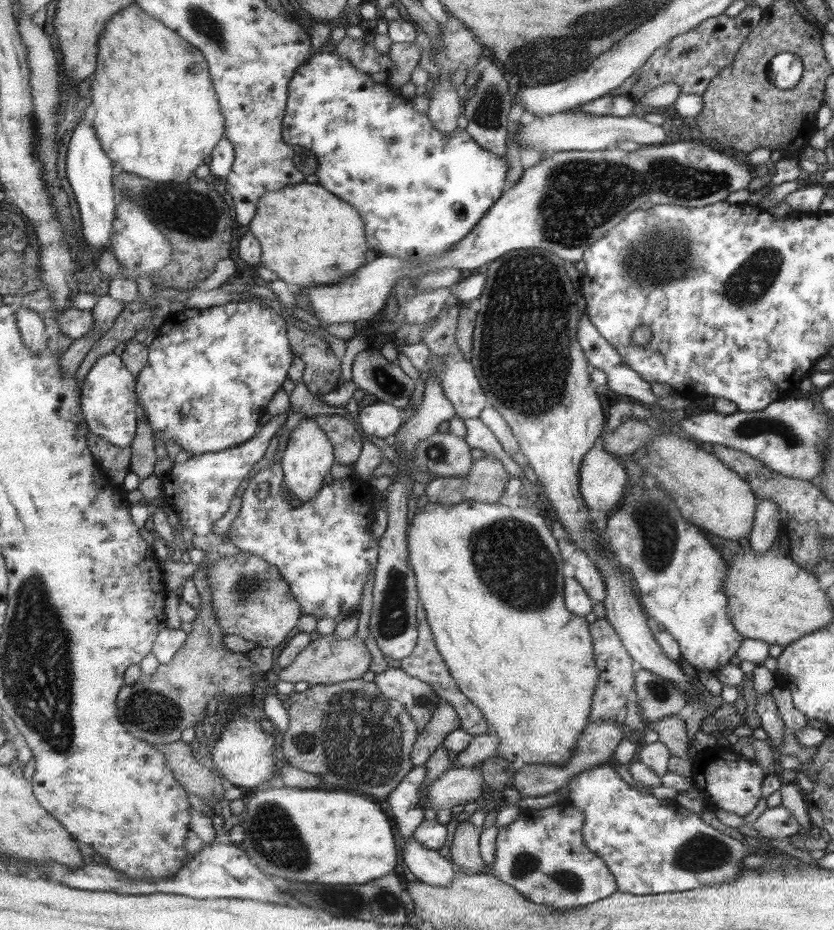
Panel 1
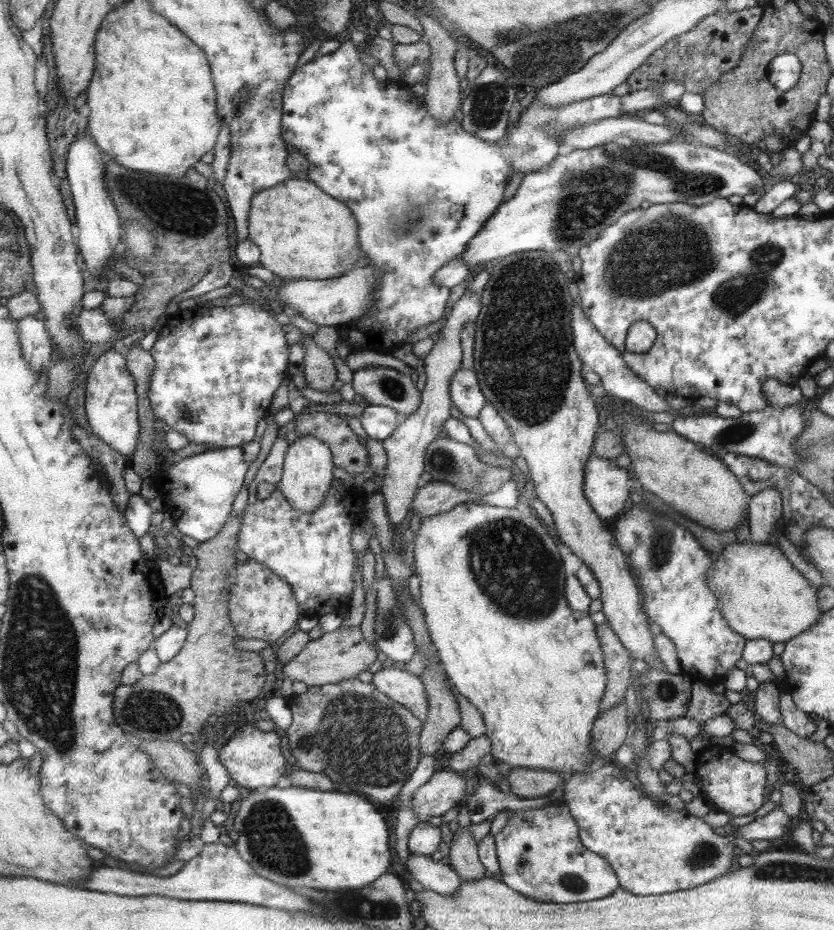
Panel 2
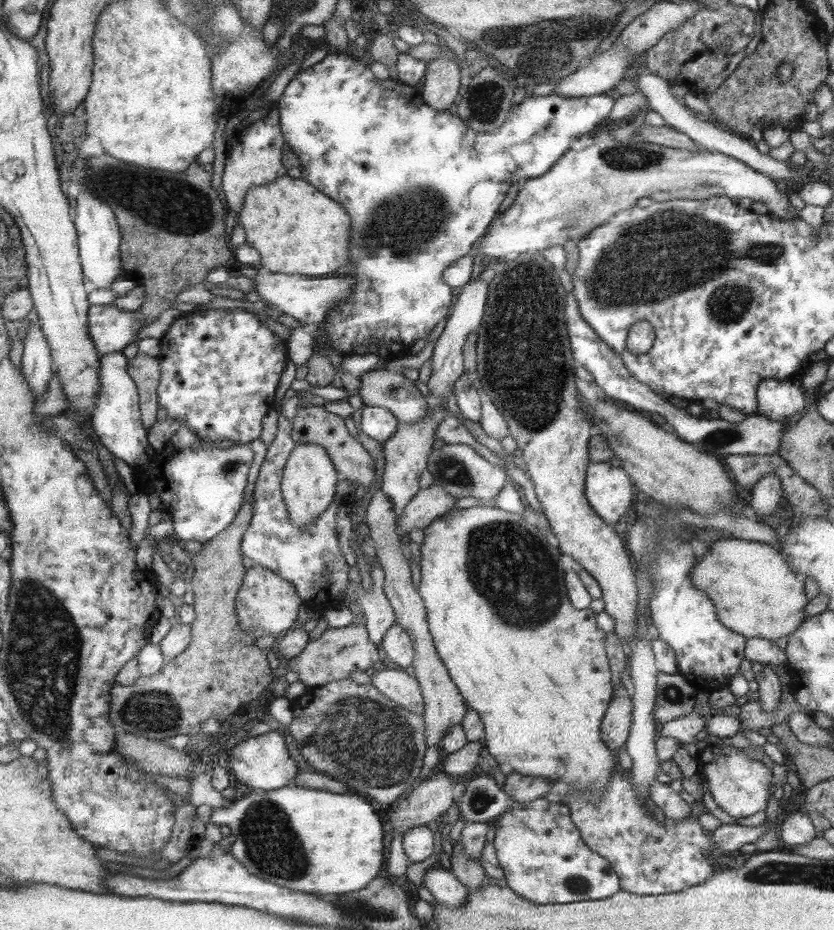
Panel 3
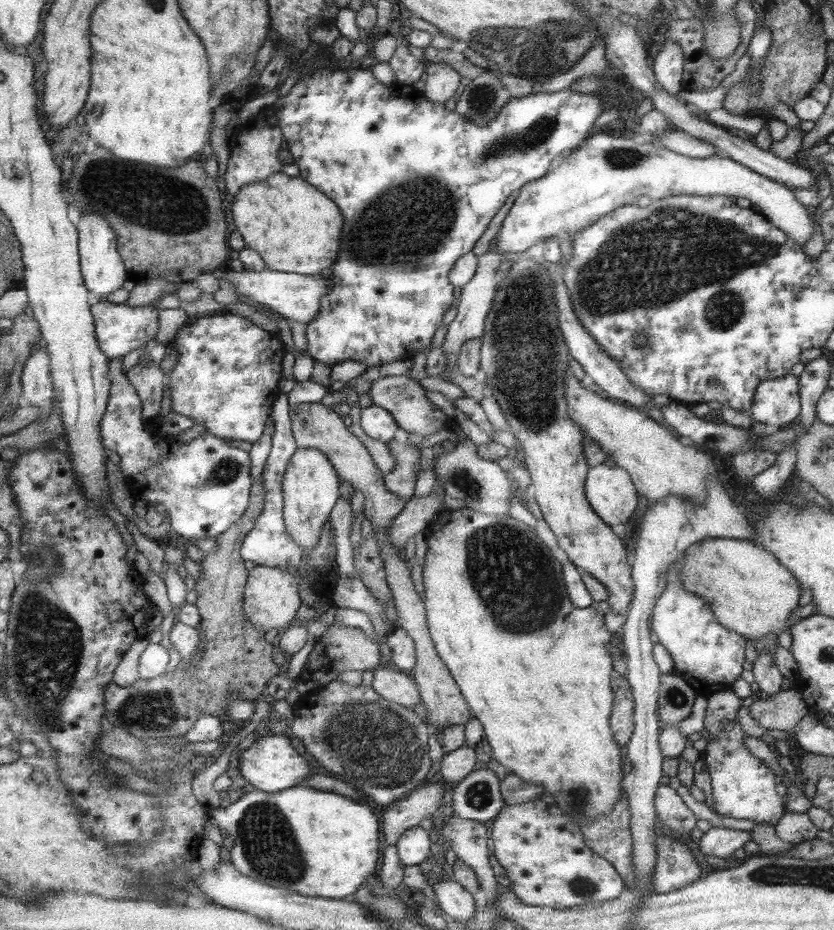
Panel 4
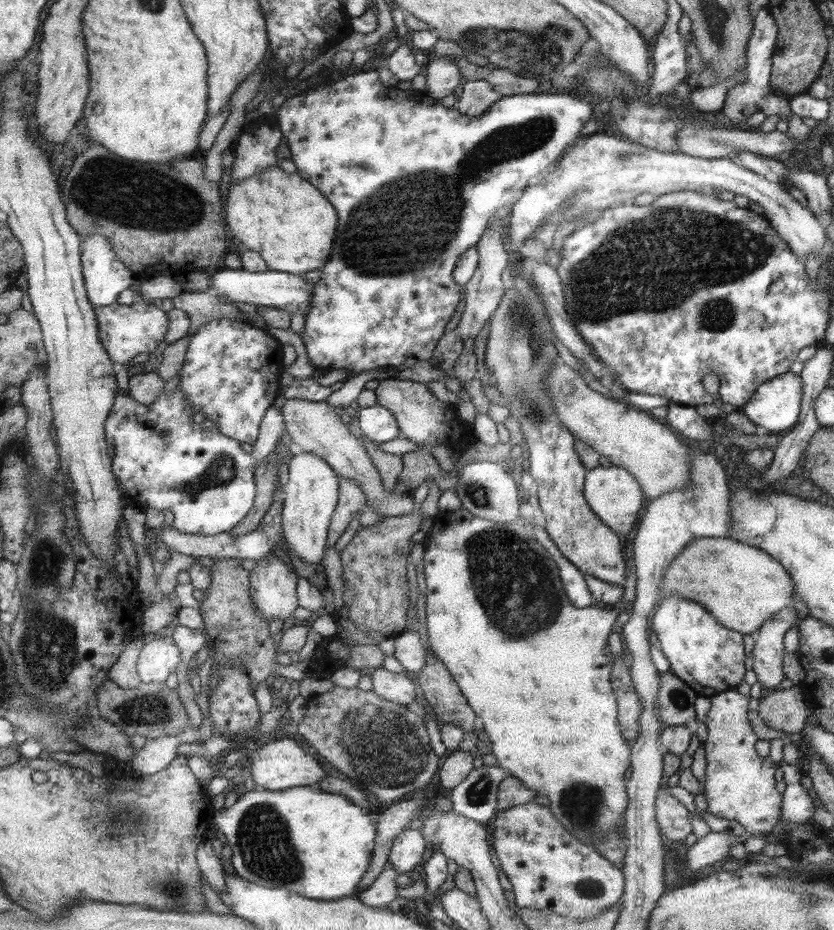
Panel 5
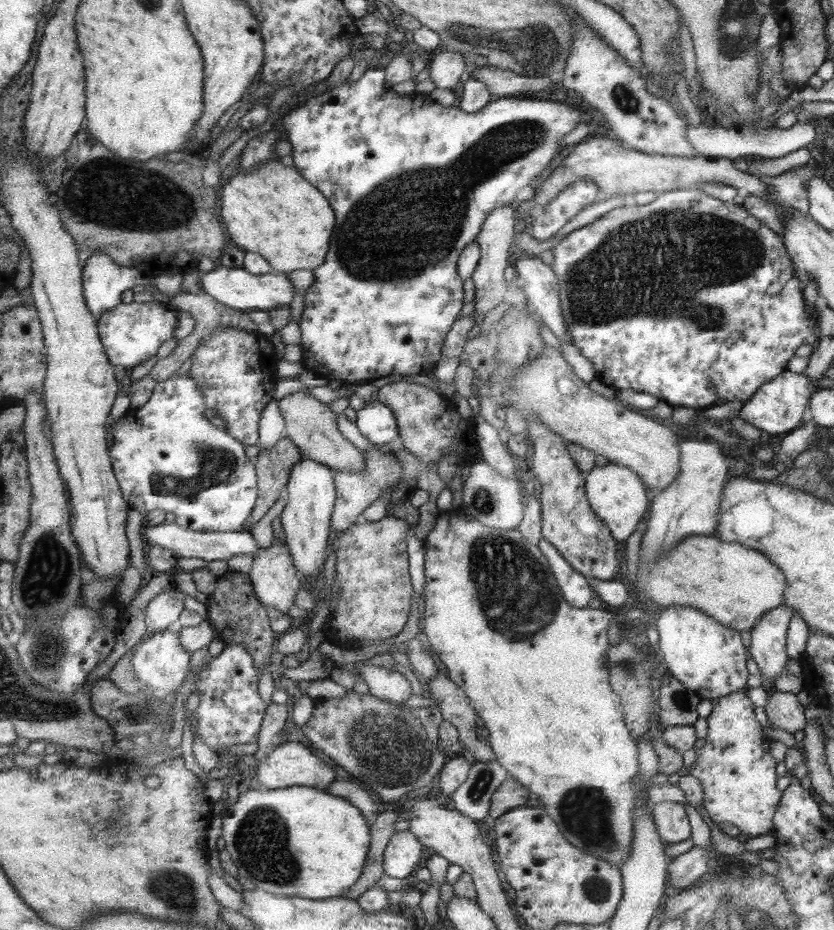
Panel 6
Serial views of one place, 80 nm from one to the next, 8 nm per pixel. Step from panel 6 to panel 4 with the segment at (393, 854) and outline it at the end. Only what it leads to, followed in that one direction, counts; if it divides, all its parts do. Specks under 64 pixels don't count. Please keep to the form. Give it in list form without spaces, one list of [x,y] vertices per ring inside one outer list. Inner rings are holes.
[[[411,827],[403,831],[395,846],[403,866],[426,865],[432,858],[435,847],[430,847],[429,831]]]

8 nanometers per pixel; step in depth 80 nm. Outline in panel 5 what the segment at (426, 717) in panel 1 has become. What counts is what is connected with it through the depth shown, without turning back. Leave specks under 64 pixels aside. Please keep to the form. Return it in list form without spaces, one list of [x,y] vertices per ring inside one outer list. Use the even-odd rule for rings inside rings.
[[[381,666],[368,671],[368,675],[372,680],[373,692],[381,698],[404,706],[417,700],[417,685],[405,674],[390,672]]]

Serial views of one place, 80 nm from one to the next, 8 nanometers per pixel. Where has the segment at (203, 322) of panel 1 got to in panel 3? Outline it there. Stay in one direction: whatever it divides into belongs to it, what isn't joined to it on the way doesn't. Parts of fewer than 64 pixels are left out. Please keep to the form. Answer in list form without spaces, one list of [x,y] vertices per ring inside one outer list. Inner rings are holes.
[[[201,307],[180,314],[159,341],[158,408],[195,434],[197,440],[229,440],[245,445],[261,432],[261,420],[273,406],[277,382],[285,367],[285,344],[255,313],[243,309]]]

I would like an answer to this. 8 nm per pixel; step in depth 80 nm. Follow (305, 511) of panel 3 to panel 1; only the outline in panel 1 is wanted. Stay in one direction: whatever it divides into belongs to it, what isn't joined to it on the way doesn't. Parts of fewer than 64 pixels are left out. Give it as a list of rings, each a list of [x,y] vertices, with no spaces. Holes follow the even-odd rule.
[[[305,416],[287,432],[287,444],[278,464],[283,467],[283,486],[287,486],[287,492],[293,496],[293,500],[309,502],[311,498],[315,498],[315,494],[323,488],[321,484],[324,483],[321,480],[333,464],[333,455],[331,441],[315,419]]]

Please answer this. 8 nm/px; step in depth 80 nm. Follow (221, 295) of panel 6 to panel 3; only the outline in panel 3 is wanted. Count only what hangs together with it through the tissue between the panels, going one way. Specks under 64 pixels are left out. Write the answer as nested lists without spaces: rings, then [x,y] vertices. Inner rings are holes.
[[[259,270],[251,279],[255,281],[253,292],[263,299],[263,302],[276,308],[279,313],[291,316],[291,318],[310,327],[326,320],[328,312],[351,295],[351,289],[354,285],[354,278],[349,275],[346,277],[336,275],[309,278],[300,274],[281,274],[266,270]]]

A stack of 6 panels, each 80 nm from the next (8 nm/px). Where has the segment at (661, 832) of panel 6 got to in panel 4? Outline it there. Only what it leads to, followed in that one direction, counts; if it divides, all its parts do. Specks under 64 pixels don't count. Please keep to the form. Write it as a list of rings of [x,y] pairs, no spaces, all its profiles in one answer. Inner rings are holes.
[[[657,785],[654,792],[654,809],[656,820],[665,824],[671,833],[686,833],[695,827],[695,815],[677,791],[668,785]]]

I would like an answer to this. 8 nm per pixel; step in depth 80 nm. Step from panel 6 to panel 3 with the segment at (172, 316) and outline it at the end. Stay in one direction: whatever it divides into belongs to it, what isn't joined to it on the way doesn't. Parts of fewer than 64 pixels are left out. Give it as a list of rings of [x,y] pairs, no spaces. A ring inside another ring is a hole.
[[[91,305],[88,314],[90,335],[92,336],[93,342],[97,347],[98,353],[101,355],[109,354],[110,352],[122,352],[123,348],[135,341],[135,333],[138,332],[139,328],[145,326],[142,322],[142,318],[138,316],[136,311],[125,311],[109,305]]]

